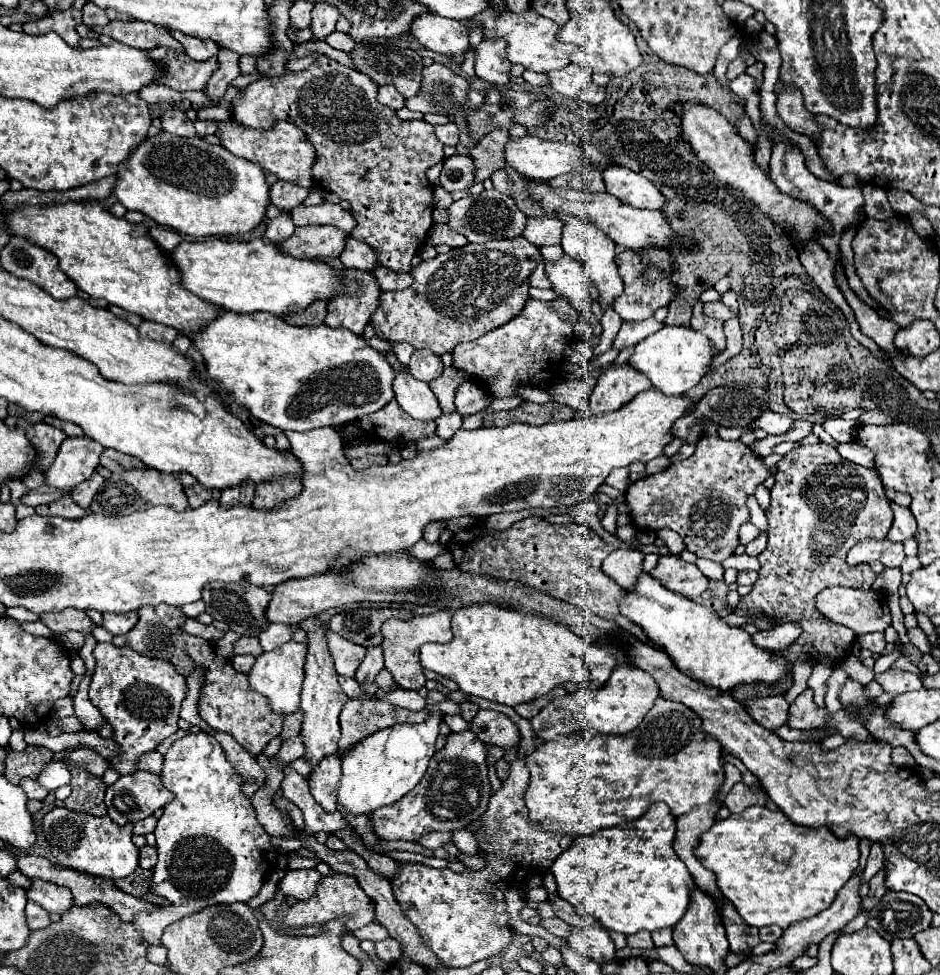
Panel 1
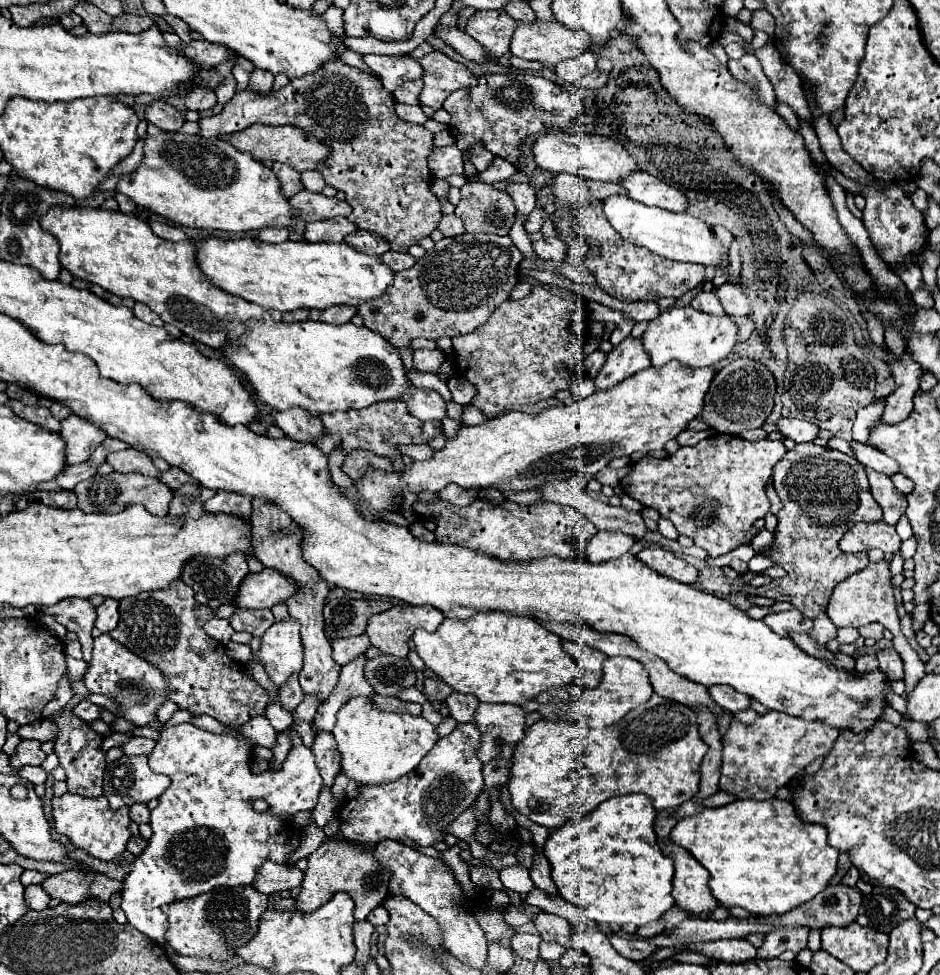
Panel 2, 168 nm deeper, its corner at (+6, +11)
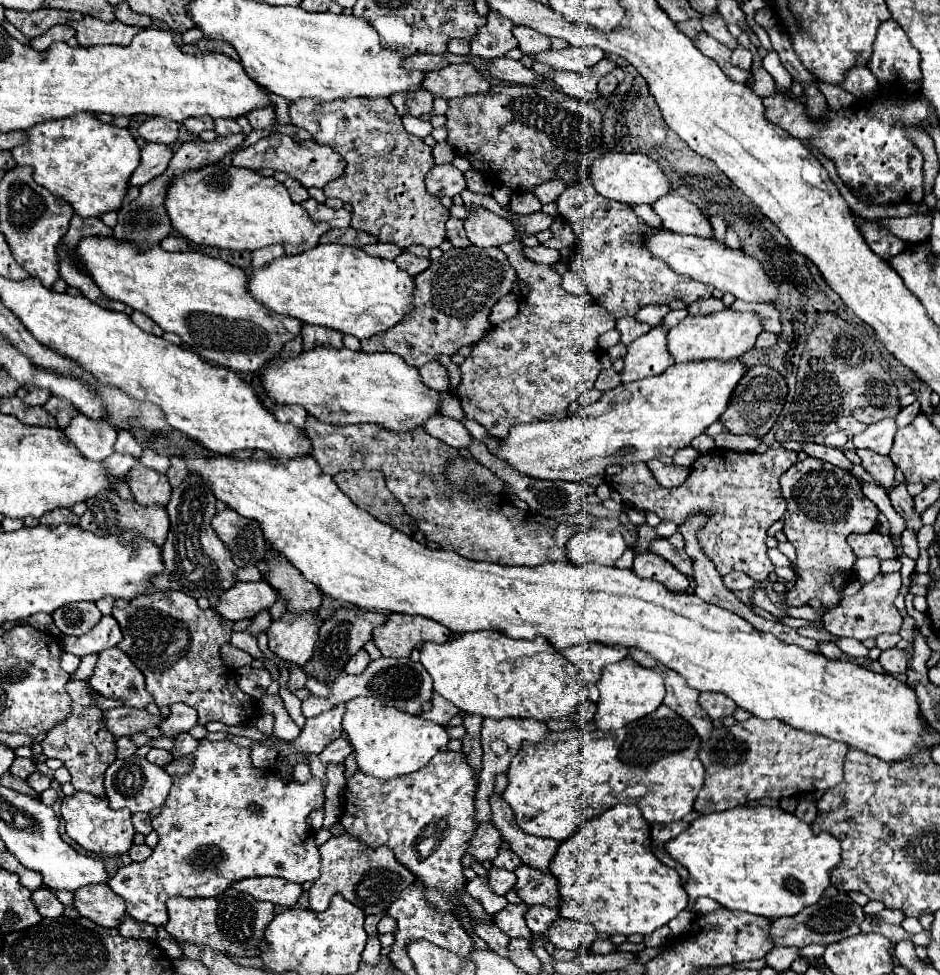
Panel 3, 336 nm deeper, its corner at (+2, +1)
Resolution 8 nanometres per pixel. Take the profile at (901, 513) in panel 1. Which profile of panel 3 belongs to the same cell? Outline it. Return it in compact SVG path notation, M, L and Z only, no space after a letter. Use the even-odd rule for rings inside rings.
M857 450L857 456L861 458L861 466L869 472L869 476L881 486L881 488L889 488L893 484L893 474L895 474L895 466L891 462L889 456L881 456L875 454L873 450Z

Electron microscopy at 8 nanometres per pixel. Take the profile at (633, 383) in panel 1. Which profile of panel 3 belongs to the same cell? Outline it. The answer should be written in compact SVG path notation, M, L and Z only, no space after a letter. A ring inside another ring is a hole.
M655 326L627 346L627 354L623 358L625 368L621 372L623 384L661 374L673 364L671 356L667 354L665 336L667 336L667 330L661 326Z

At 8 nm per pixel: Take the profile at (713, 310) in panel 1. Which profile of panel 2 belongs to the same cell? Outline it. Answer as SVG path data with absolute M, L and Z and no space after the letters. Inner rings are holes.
M727 282L721 288L715 288L715 294L719 296L727 314L731 314L731 316L751 316L753 314L753 306L751 306L749 298L745 296L741 284Z

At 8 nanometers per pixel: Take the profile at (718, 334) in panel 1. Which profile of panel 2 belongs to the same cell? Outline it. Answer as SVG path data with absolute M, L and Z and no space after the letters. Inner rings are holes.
M699 290L695 294L695 298L691 300L691 306L695 310L701 310L701 312L707 312L707 314L715 314L715 316L723 316L723 306L719 302L719 298L713 294L713 292L703 292Z

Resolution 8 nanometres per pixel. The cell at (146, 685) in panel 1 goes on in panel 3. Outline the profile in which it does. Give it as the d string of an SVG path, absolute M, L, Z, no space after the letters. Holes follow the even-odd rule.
M107 648L99 654L89 686L105 698L121 700L129 708L145 710L153 702L141 670L119 648Z

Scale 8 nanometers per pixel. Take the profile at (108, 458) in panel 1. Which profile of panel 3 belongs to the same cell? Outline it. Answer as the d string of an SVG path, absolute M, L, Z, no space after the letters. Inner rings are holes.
M137 464L131 468L131 472L127 474L127 486L133 498L145 506L149 504L167 506L171 496L171 486L167 482L167 476L143 464Z

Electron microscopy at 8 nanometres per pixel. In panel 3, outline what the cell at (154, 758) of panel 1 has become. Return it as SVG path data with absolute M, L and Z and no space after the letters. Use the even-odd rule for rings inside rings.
M151 748L149 754L145 756L149 762L157 764L157 766L167 766L173 758L171 758L171 752L169 750L159 750L159 748Z

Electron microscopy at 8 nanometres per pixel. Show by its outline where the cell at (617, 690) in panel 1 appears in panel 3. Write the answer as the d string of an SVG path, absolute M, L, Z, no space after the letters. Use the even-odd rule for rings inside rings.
M623 658L621 662L605 666L605 670L597 682L597 688L599 688L601 698L597 702L595 724L597 724L597 730L601 730L601 732L615 732L615 730L623 728L625 724L655 712L665 698L663 678L659 674L655 674L653 670L639 666L631 658Z

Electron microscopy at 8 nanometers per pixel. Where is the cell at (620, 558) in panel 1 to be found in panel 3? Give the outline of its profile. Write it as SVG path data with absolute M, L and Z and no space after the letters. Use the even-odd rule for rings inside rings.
M591 526L567 542L567 556L575 564L597 562L603 566L615 566L615 562L627 550L627 542L617 530L603 530Z

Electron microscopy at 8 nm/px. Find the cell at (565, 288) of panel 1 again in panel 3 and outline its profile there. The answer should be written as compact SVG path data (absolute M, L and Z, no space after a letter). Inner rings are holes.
M535 246L535 248L523 248L523 256L533 260L533 262L539 262L539 264L547 264L547 266L553 266L561 260L559 252L557 250L551 250L551 248L545 248L545 246Z

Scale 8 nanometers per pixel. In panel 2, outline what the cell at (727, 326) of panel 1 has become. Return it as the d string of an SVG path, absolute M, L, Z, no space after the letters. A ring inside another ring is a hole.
M747 316L745 318L735 318L735 322L739 326L739 342L745 342L753 334L755 322L751 318L747 318Z

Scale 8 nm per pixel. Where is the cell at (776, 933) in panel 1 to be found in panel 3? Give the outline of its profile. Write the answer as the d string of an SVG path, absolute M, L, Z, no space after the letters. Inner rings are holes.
M699 898L699 900L695 902L695 906L693 906L693 912L695 912L697 916L701 916L701 914L707 914L707 912L713 912L715 908L721 910L723 906L721 906L719 902L711 900L711 898Z

